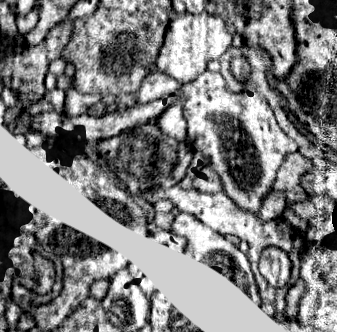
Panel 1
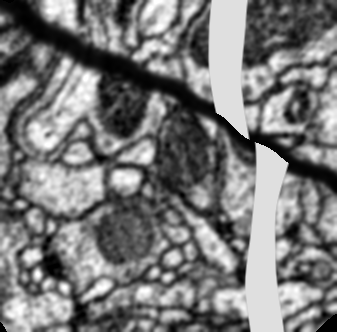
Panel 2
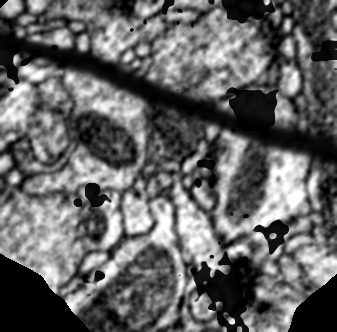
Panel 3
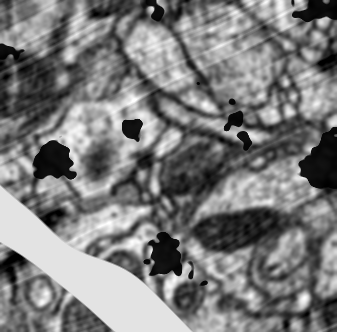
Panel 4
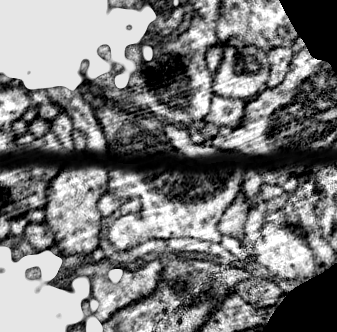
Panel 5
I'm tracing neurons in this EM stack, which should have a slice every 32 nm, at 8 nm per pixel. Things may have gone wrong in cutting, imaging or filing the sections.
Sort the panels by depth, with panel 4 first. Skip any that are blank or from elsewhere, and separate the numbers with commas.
4, 3, 1, 5, 2

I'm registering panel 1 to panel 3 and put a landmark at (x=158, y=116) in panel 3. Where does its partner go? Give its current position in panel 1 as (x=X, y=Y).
(x=122, y=168)

